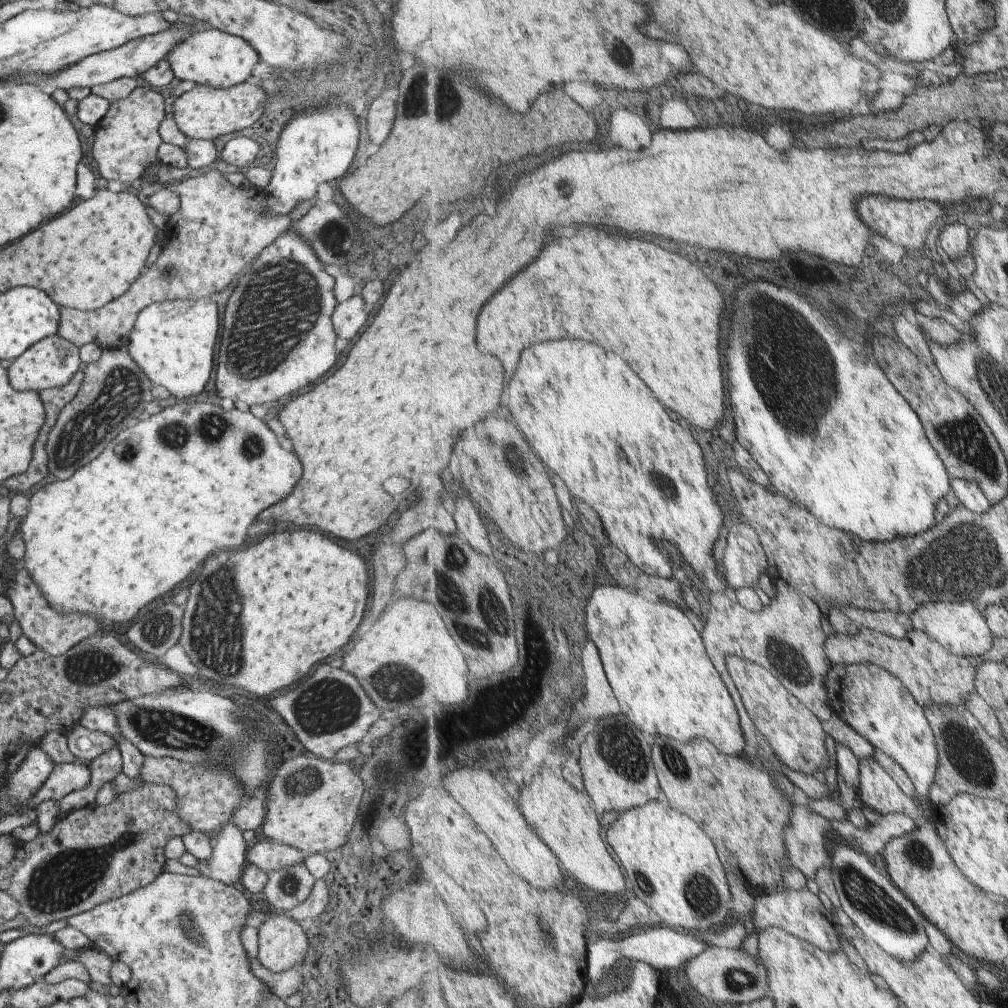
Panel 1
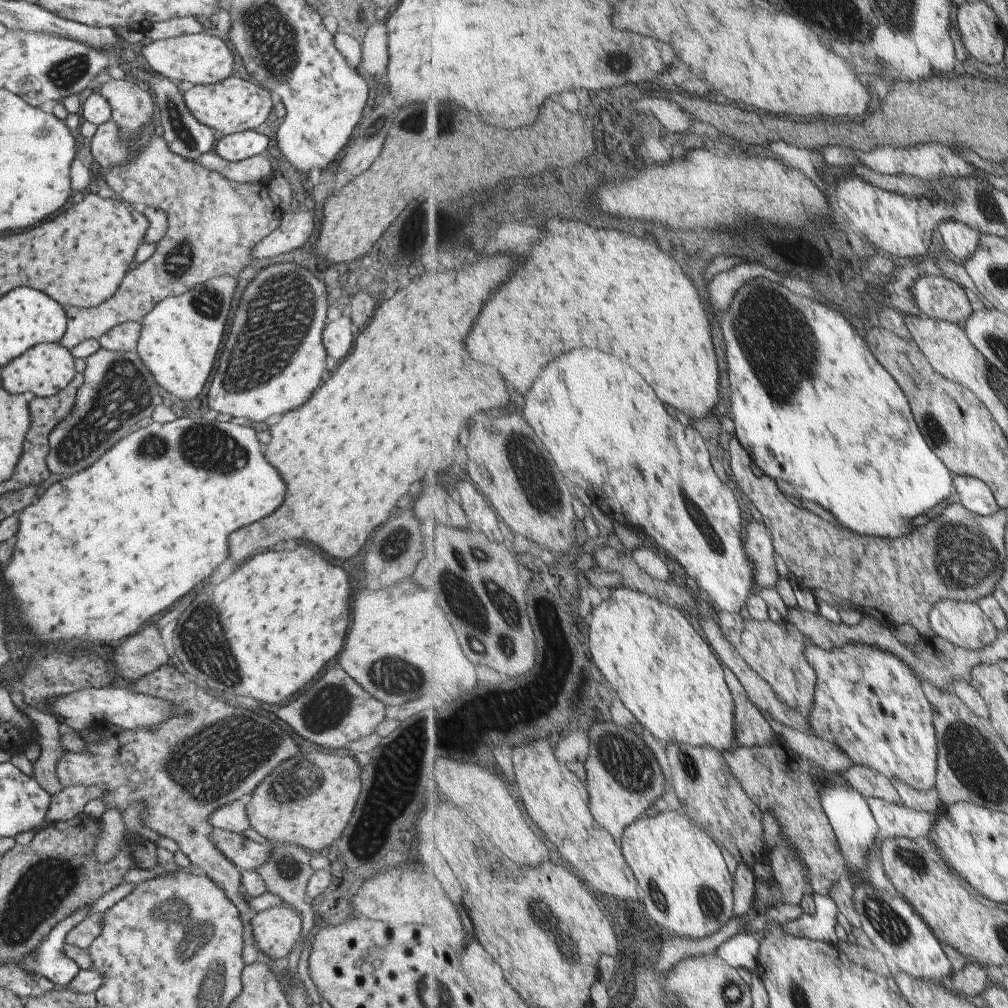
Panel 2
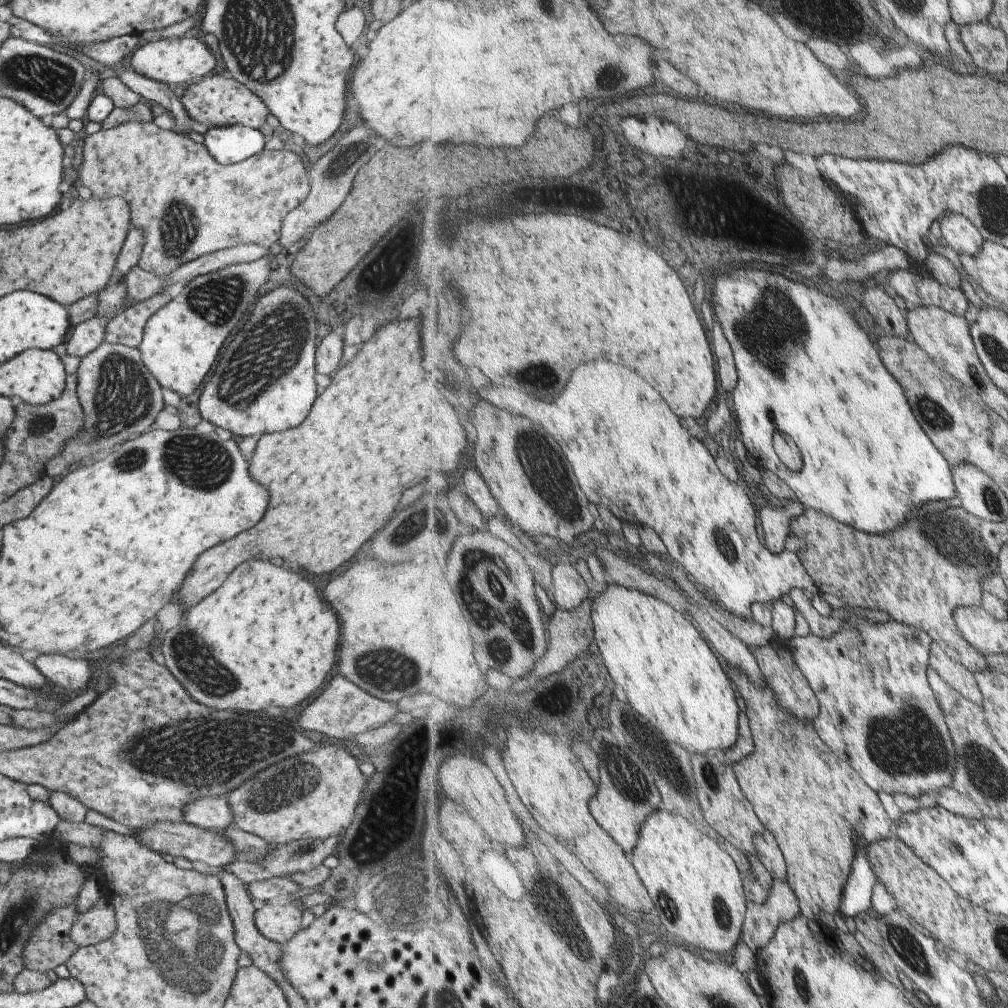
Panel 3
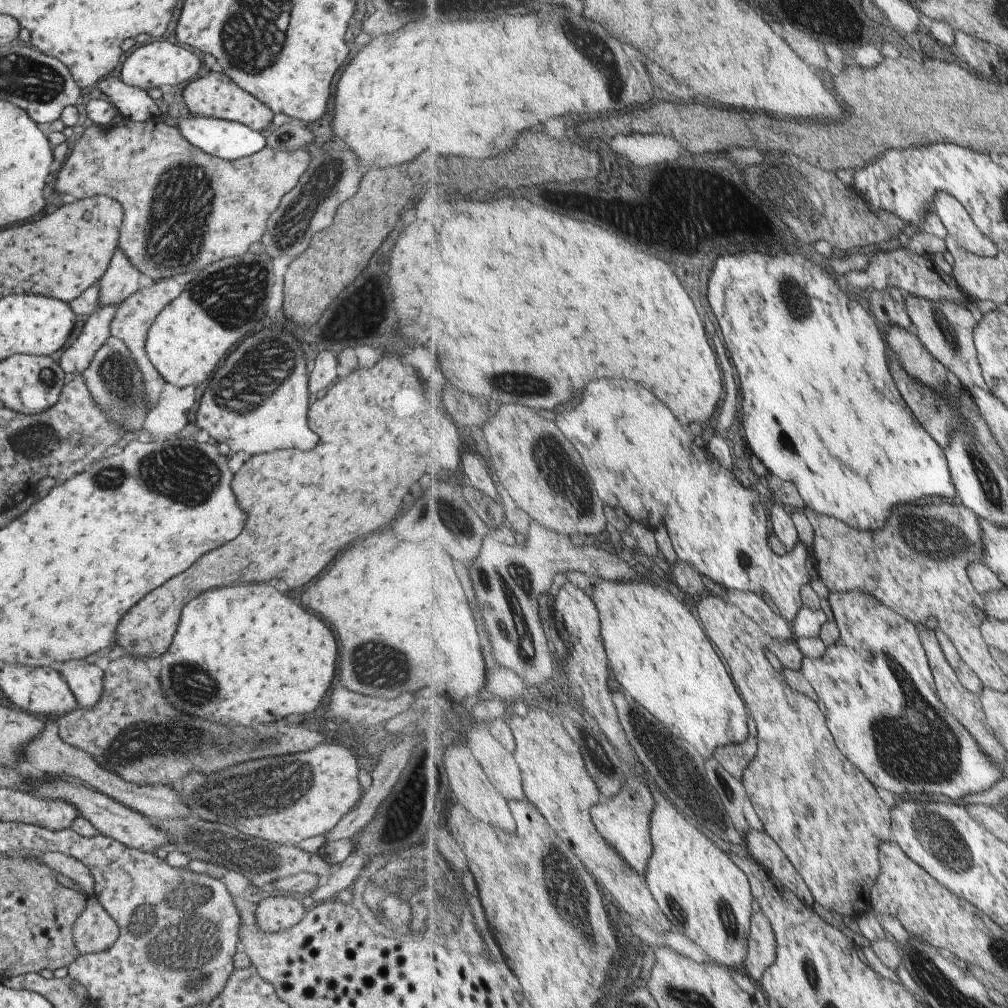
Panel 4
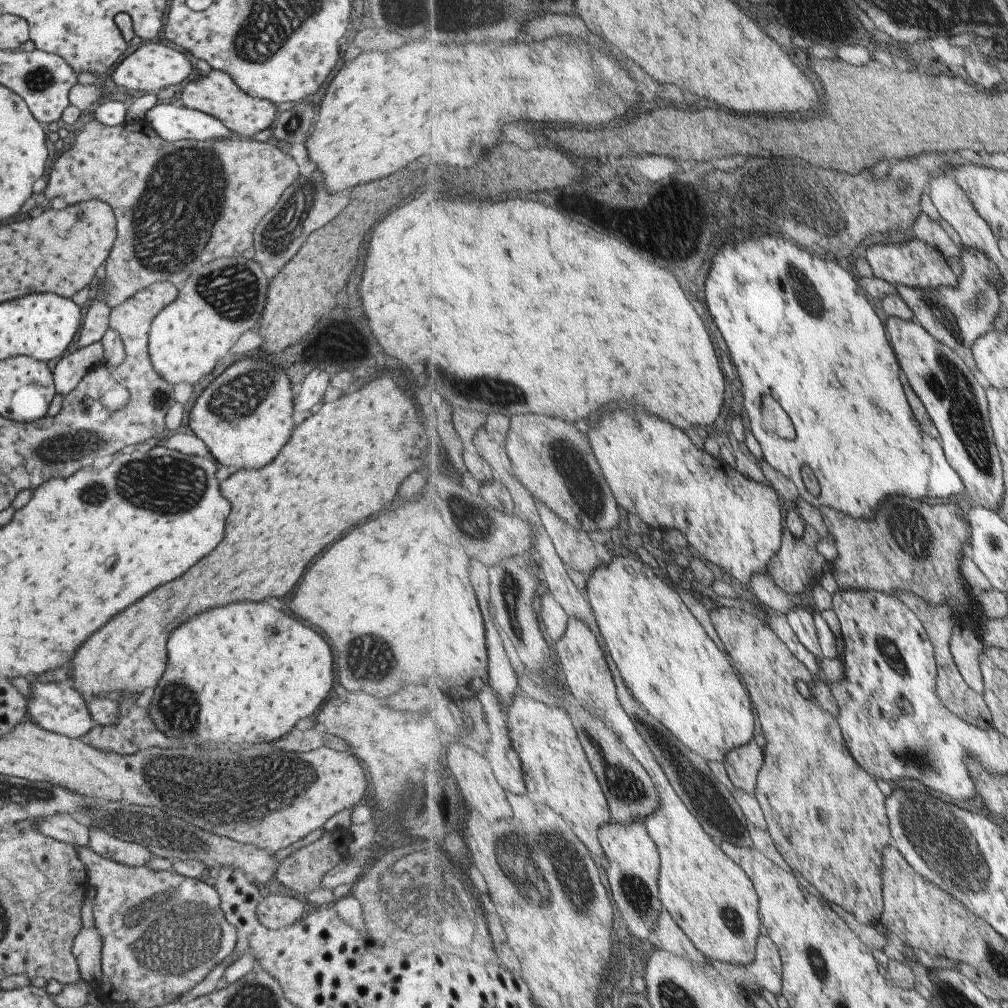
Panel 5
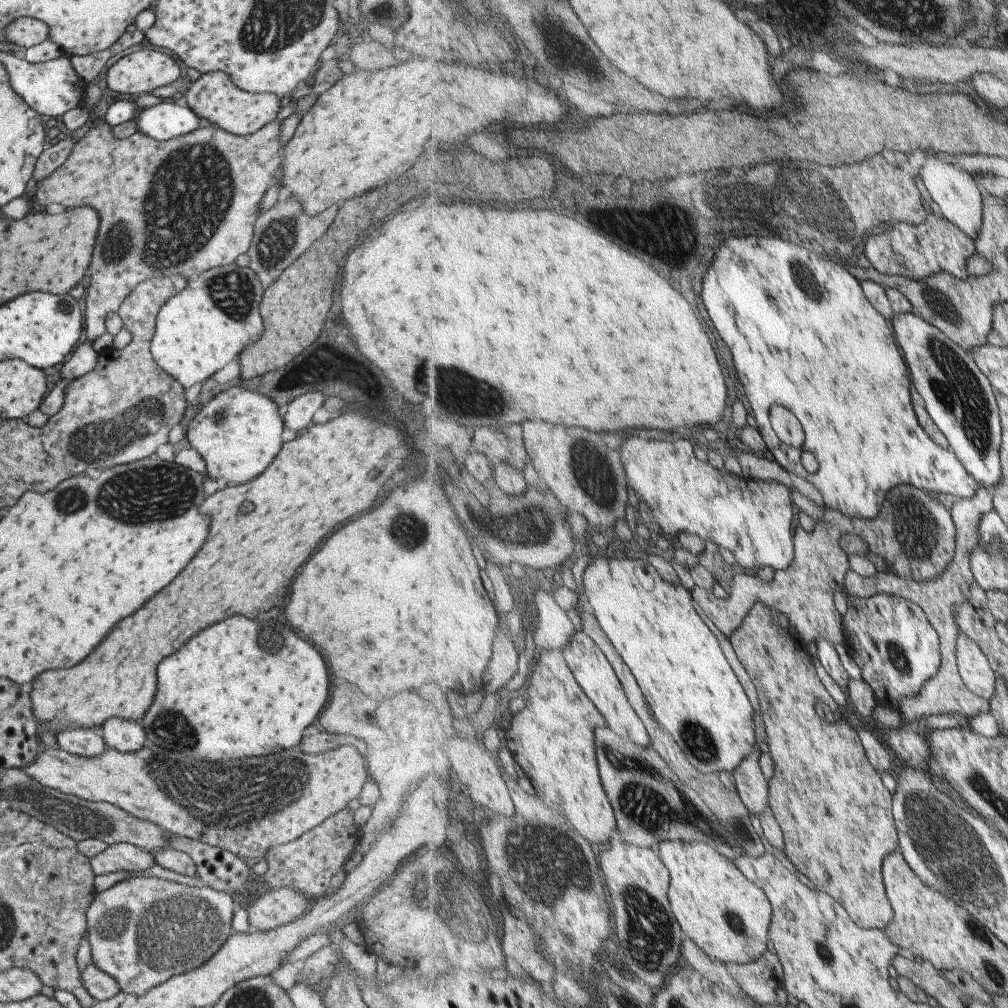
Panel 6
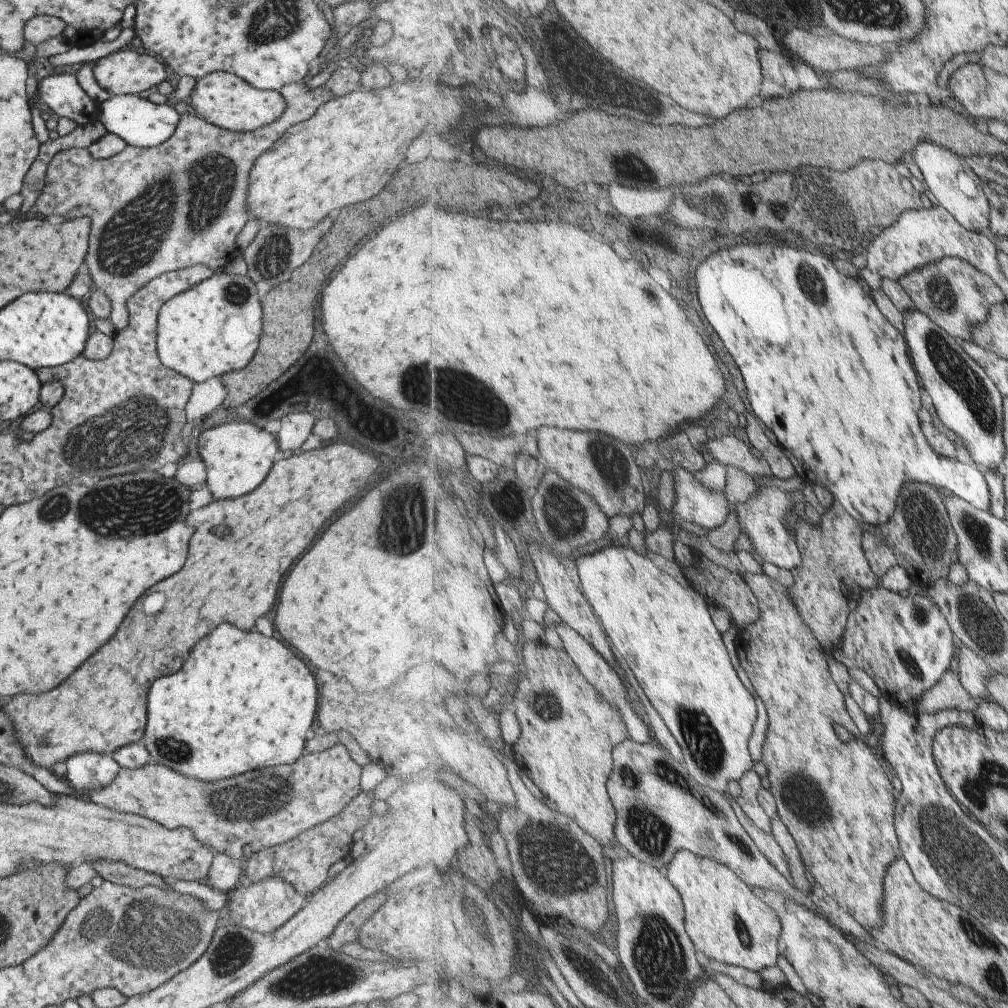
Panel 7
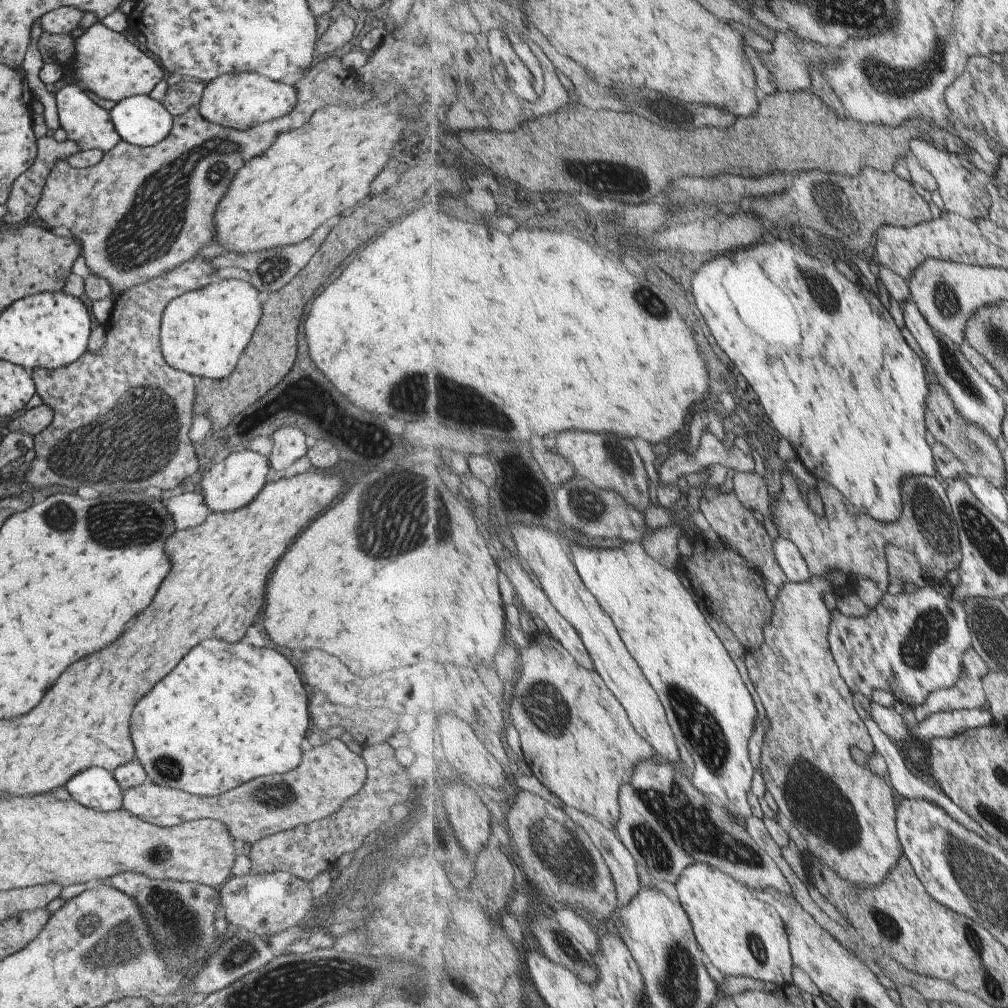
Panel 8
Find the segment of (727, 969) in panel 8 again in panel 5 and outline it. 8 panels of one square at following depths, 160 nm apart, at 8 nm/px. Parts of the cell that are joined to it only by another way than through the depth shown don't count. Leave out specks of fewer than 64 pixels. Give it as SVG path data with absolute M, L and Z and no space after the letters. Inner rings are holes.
M655 764L650 776L653 776L661 802L659 802L659 808L653 814L649 814L645 822L647 830L658 845L661 858L658 886L659 898L664 909L710 961L721 960L727 964L737 964L737 966L754 963L762 924L759 912L760 898L754 882L741 865L736 864L713 842L712 830L698 817L689 803L685 804L679 798L679 794L671 786L666 770L661 764Z

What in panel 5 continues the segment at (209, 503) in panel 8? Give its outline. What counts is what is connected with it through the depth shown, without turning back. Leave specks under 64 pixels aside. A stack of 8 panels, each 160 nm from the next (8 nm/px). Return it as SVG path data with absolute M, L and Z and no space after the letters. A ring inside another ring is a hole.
M241 360L231 368L223 370L215 380L211 381L197 398L197 402L189 412L189 428L191 432L205 444L210 456L223 466L251 470L261 468L271 462L281 446L287 442L296 427L292 420L295 398L291 395L292 385L283 370L265 360Z

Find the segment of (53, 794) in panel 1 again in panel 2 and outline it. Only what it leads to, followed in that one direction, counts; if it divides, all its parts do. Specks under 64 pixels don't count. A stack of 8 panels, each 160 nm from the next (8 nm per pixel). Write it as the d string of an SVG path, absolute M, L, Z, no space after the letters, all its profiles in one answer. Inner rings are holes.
M166 663L153 672L138 677L130 684L130 687L127 686L131 691L157 697L159 700L170 703L177 708L174 712L178 715L171 715L166 721L163 721L161 726L157 726L153 730L137 728L137 730L125 732L121 728L105 724L90 726L90 730L105 736L103 742L95 744L95 742L87 742L86 739L82 739L85 743L83 752L65 751L65 754L55 762L55 776L59 780L59 784L64 787L107 784L107 790L103 792L103 798L100 799L103 800L106 807L115 806L117 812L122 812L129 804L141 800L145 804L145 812L143 812L145 827L155 830L162 837L173 840L178 846L178 851L187 856L193 868L197 868L223 890L240 915L249 910L241 896L241 875L234 865L219 852L219 848L215 848L215 842L211 842L213 826L207 822L207 816L211 816L211 812L215 812L217 808L240 799L246 799L257 787L257 782L261 783L273 768L297 755L300 751L297 744L293 742L293 738L285 734L269 718L247 709L229 706L206 693L205 688L201 690L197 686L200 684L191 678L184 678Z

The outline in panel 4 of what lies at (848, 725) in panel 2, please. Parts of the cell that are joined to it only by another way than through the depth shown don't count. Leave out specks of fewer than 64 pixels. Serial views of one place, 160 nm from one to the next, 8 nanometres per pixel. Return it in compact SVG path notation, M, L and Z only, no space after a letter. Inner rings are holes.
M861 590L840 593L837 591L830 592L827 598L831 604L831 609L835 616L835 622L840 630L838 642L829 646L825 656L822 659L812 659L804 657L801 664L801 671L809 679L818 694L819 706L826 713L827 722L831 729L832 735L842 749L844 756L849 759L857 768L861 769L867 775L867 778L877 787L891 791L898 798L905 792L927 792L929 794L943 794L953 800L961 800L969 794L981 794L989 788L993 788L1001 778L1005 777L1004 768L996 765L992 756L984 751L979 741L958 721L946 707L938 693L938 686L934 677L933 666L923 646L922 636L920 635L919 625L909 618L904 617L900 612L889 608L887 604L880 601L880 598L864 593Z

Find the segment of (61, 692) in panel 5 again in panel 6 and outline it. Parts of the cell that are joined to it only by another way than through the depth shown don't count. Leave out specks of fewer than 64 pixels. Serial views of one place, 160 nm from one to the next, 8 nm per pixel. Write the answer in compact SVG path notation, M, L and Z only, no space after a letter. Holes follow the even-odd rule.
M67 729L55 735L58 748L67 754L88 759L106 748L99 731L93 729Z

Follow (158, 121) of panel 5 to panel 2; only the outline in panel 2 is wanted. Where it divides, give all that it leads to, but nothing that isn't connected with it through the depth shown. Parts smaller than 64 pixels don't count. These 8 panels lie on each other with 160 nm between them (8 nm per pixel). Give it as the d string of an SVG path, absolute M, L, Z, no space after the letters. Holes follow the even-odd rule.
M253 130L223 135L214 152L225 162L242 161L265 152L269 139Z

